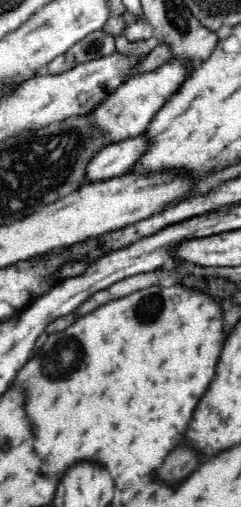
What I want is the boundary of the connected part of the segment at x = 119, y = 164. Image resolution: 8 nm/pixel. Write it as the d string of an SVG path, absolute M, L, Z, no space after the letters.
M139 134L134 138L110 143L101 148L86 164L86 172L82 174L82 184L78 184L78 187L123 175L144 154L146 146L148 146L146 135Z

